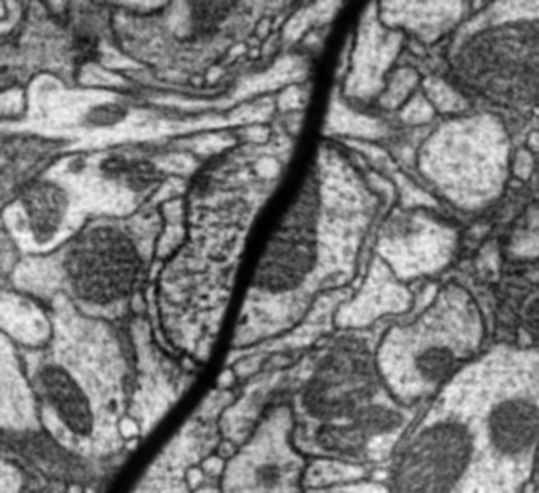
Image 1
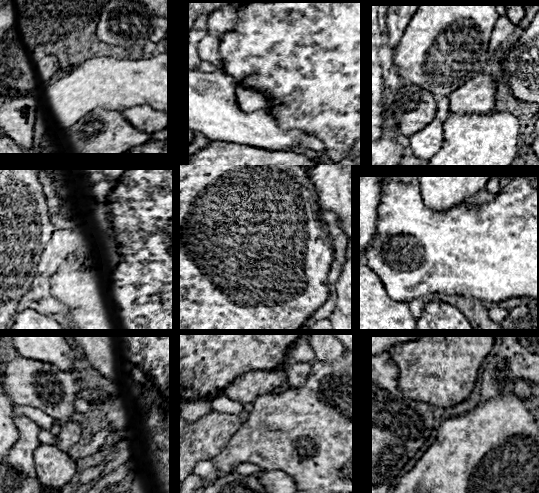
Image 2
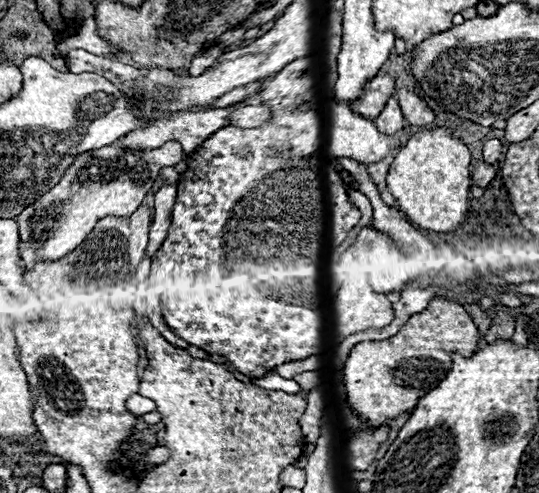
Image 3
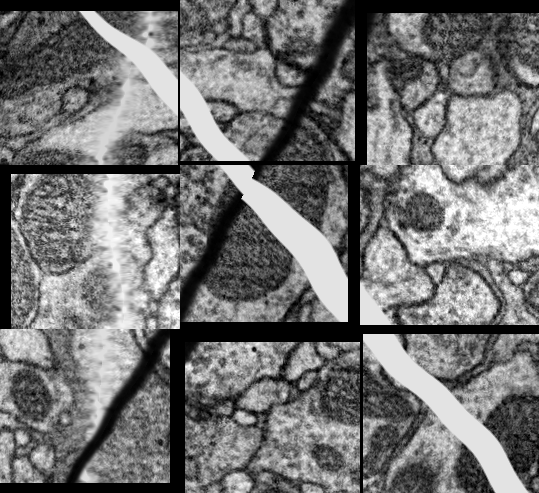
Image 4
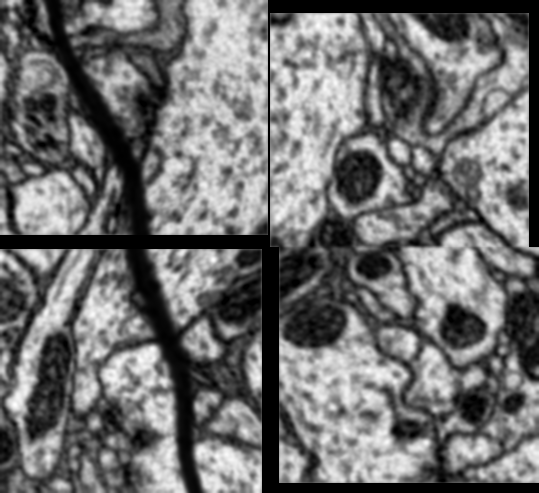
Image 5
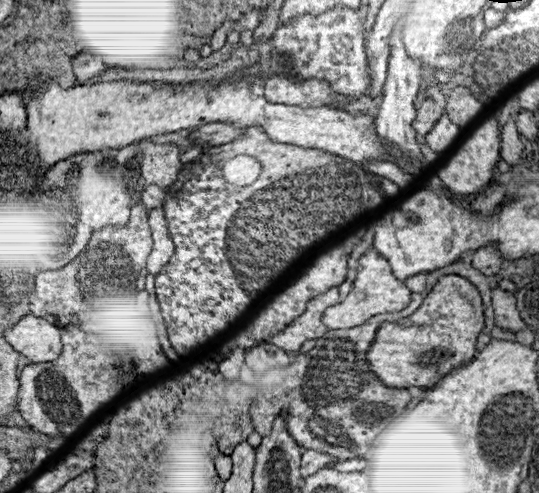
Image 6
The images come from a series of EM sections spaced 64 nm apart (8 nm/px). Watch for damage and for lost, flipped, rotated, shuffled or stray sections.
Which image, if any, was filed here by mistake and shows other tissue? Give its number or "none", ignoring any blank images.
5

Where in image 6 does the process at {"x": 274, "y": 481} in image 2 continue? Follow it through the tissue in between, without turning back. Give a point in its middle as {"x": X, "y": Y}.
{"x": 310, "y": 461}

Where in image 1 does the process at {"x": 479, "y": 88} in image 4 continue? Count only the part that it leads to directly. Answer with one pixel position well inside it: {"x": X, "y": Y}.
{"x": 447, "y": 99}

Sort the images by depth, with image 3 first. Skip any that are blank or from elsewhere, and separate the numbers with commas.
3, 1, 6, 4, 2

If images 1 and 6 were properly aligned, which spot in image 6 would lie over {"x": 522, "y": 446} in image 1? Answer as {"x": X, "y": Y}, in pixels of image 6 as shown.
{"x": 518, "y": 445}

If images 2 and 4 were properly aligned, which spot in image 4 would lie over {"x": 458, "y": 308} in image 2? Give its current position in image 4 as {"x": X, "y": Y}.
{"x": 477, "y": 273}

